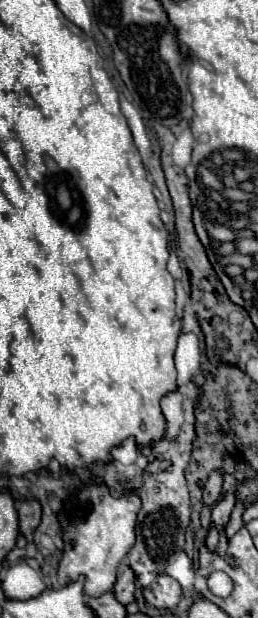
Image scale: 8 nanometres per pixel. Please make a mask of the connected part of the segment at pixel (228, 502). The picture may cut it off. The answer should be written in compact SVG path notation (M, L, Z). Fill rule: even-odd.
M227 494L223 500L219 500L219 502L213 506L211 522L217 526L217 530L219 530L219 532L227 526L233 506L235 506L235 496L233 496L233 494Z

